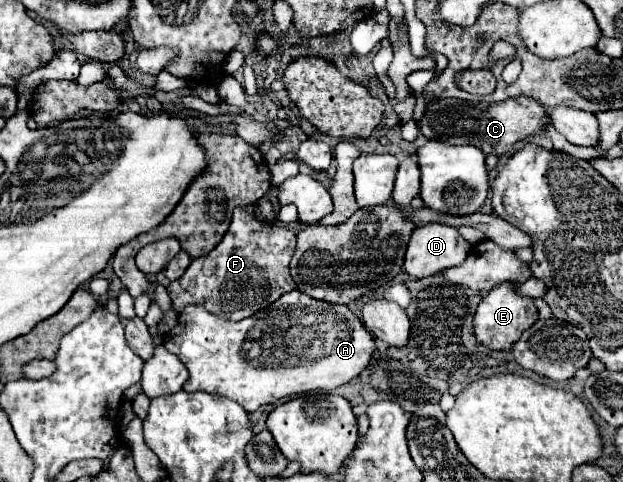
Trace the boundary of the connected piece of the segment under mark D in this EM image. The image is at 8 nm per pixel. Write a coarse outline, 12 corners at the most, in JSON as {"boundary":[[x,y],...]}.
{"boundary":[[447,224],[417,226],[405,254],[413,278],[463,264],[471,244]]}

